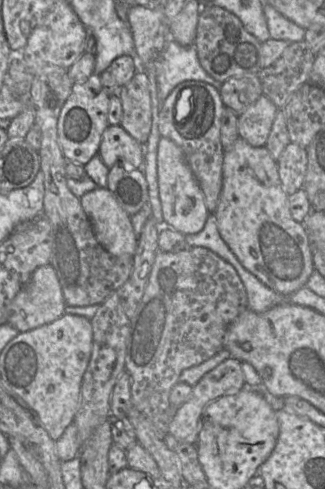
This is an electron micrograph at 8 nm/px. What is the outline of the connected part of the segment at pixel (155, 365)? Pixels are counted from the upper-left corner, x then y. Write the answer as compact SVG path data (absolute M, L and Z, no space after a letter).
M187 247L176 253L160 250L157 252L143 296L131 322L127 340L125 370L131 377L131 404L150 419L158 436L166 439L167 435L169 435L169 425L172 421L169 415L169 406L171 404L169 401L169 395L173 386L179 382L181 372L187 368L201 364L222 350L224 348L224 336L228 326L247 308L247 293L237 271L230 263L223 260L211 250L204 247Z

